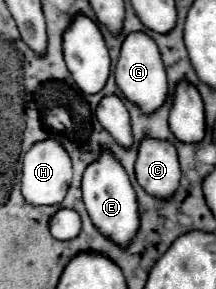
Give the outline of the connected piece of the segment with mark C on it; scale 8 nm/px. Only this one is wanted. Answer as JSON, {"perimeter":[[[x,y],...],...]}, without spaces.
{"perimeter":[[[143,138],[137,152],[135,174],[137,182],[149,194],[171,198],[181,178],[175,146],[163,138]]]}

